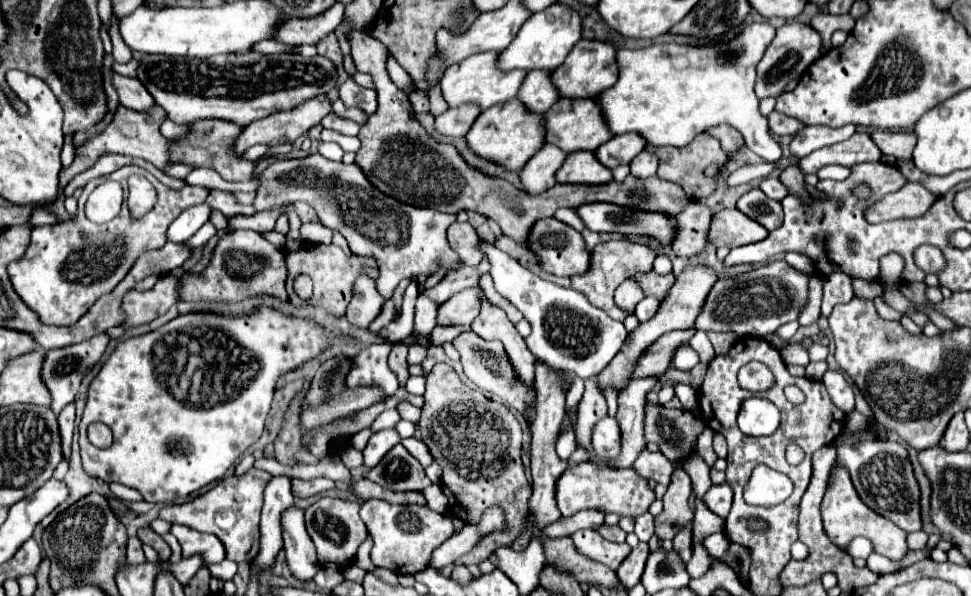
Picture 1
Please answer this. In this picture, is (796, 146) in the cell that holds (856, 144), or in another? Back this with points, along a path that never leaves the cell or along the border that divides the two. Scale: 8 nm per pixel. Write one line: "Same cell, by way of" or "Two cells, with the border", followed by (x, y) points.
Two cells, with the border (800, 158), (808, 156), (808, 154), (820, 148), (844, 142), (844, 140), (848, 140), (859, 129)

